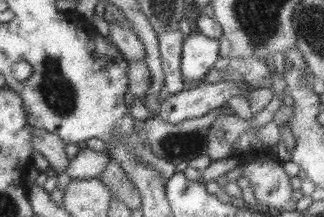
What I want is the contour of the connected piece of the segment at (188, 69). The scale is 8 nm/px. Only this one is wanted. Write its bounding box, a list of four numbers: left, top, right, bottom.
[179,32,219,87]

